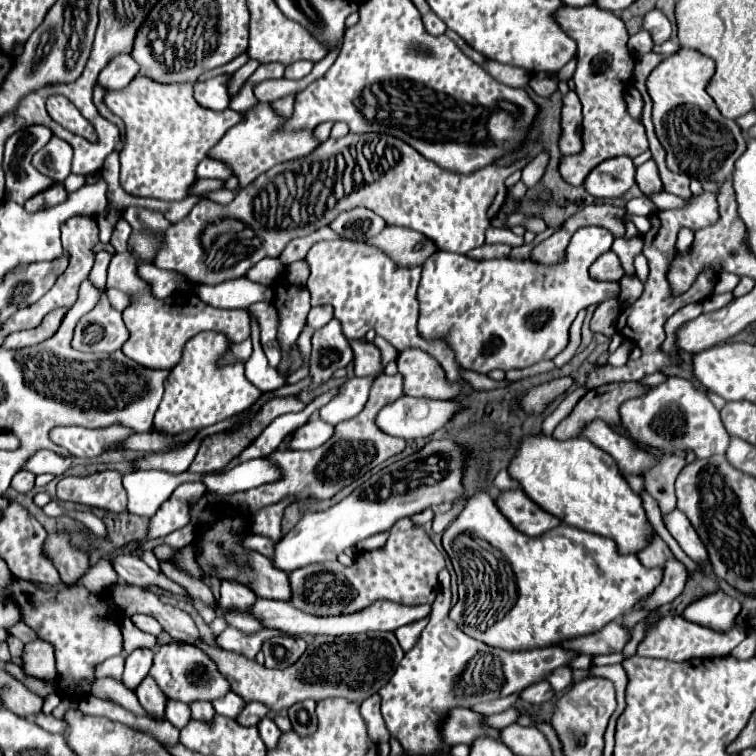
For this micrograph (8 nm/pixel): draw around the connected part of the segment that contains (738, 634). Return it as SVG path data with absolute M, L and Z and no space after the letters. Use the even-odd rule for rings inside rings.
M665 616L659 622L659 626L651 628L645 634L645 638L641 640L641 644L637 648L637 654L639 656L667 658L667 660L675 660L675 662L685 662L691 658L715 658L715 656L727 656L743 638L745 638L745 634L743 634L743 628L739 624L735 624L729 632L719 634L715 630L687 622L681 616Z

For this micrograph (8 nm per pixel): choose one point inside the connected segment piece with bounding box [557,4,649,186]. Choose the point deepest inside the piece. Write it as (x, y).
(605, 66)

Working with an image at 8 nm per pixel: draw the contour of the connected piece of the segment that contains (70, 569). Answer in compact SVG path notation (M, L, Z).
M49 534L45 542L45 552L59 570L61 580L67 584L73 584L89 568L87 554L69 544L69 534Z

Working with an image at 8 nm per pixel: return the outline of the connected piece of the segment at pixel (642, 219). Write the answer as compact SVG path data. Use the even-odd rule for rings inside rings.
M626 214L623 220L625 220L625 222L627 222L628 220L634 222L640 235L647 233L651 229L650 219L646 216L635 216Z

